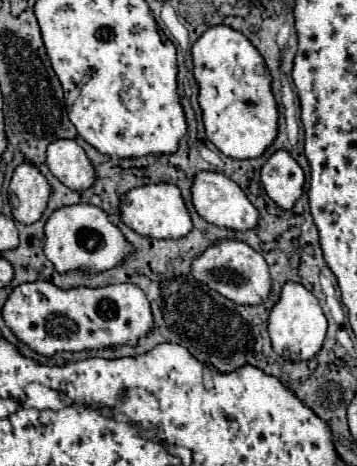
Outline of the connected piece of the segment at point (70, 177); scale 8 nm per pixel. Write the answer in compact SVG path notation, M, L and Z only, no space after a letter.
M57 139L49 143L45 163L49 171L69 189L87 189L95 181L93 165L89 163L83 147L71 139Z

